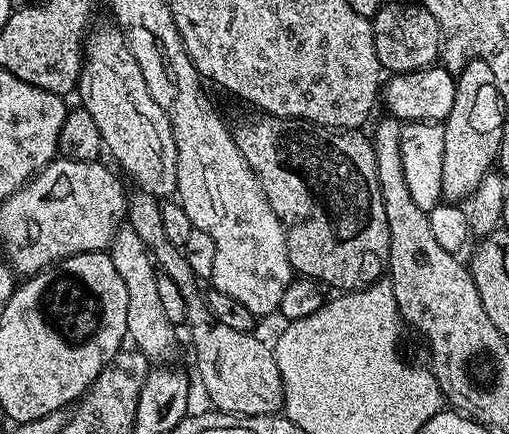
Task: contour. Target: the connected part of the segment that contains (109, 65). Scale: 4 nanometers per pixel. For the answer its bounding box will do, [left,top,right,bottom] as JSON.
[78,24,178,200]

